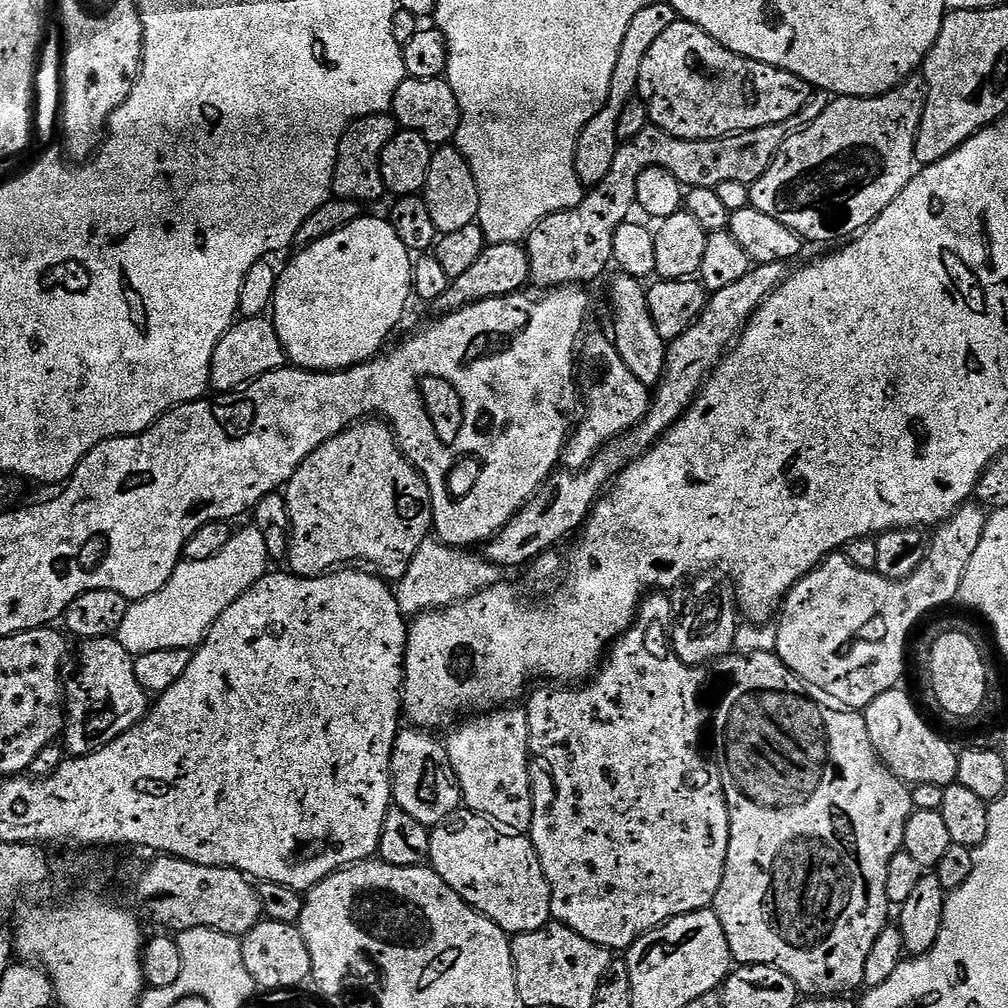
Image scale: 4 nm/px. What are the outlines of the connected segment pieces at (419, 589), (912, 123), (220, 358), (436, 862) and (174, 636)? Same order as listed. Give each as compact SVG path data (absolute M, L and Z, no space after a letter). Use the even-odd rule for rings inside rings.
M439 538L424 540L409 562L406 574L402 574L402 578L394 584L401 614L406 618L415 618L421 612L448 608L459 600L470 598L490 586L501 583L501 569L484 559L483 555L476 553L475 556L472 552L475 551L454 548Z
M913 74L908 79L903 80L896 88L892 88L881 96L842 96L833 99L832 104L826 106L822 118L818 118L813 124L801 128L798 132L793 132L786 138L786 142L782 146L782 150L778 150L774 162L770 162L770 170L766 170L766 174L762 174L762 178L758 178L758 182L750 185L752 190L751 207L762 210L762 214L770 214L770 218L778 218L778 222L782 222L782 226L790 226L790 230L794 230L805 242L813 240L816 244L833 243L832 245L835 245L837 242L847 241L863 232L869 224L874 222L874 218L878 218L878 214L882 214L882 210L886 210L886 206L890 206L890 202L894 202L894 198L898 198L898 194L902 194L905 186L912 181L914 169L917 167L914 146L924 113L925 95L923 75Z
M267 315L258 318L240 318L228 329L214 350L208 383L213 393L235 392L245 384L251 384L253 380L265 376L267 372L283 368L288 363L289 358L284 353L282 338L278 338L278 330Z
M461 810L450 814L450 818L431 829L428 864L438 874L438 878L442 878L442 882L454 890L454 894L458 894L475 912L481 912L493 920L506 933L533 932L552 920L550 886L531 839L504 840L504 836L496 836L496 832L492 832L484 820L476 820L472 812Z
M248 526L241 532L240 529L233 531L230 542L226 542L226 546L222 546L222 550L218 550L218 554L214 554L214 558L184 560L174 570L170 582L166 582L166 586L162 590L158 590L158 594L150 594L144 600L129 603L126 618L122 618L122 626L117 630L115 639L119 640L122 647L131 652L133 657L145 656L147 652L154 650L195 649L204 643L204 638L211 630L212 623L231 604L238 602L238 598L242 598L242 594L246 594L246 590L250 590L250 586L254 586L254 582L262 579L269 568L270 561L266 542L262 542L260 531L255 526Z

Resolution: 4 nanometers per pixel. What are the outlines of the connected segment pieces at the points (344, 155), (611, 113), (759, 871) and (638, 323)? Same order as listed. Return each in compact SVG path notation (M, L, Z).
M386 112L358 118L344 131L332 179L332 196L335 199L365 202L364 200L376 200L385 195L380 159L382 150L386 150L397 131L396 117Z
M657 2L654 6L646 6L639 12L636 17L630 21L630 26L626 29L626 38L622 38L622 50L618 50L618 63L614 66L614 78L610 78L610 94L608 101L602 106L602 110L598 110L598 114L594 114L594 118L590 118L590 122L586 122L586 126L582 130L582 134L576 143L576 173L581 184L591 186L602 182L602 178L606 178L606 174L610 174L610 166L614 166L614 154L621 145L621 140L616 137L618 134L618 122L622 118L622 110L632 101L638 92L638 70L642 70L642 58L646 58L646 54L650 51L650 46L654 46L654 42L669 26L678 19L676 12L672 9L671 3Z
M753 652L745 660L748 661L737 670L736 677L733 678L732 685L728 688L728 693L721 698L720 705L716 708L716 760L714 759L714 764L722 778L722 790L726 794L726 806L730 814L730 846L726 854L726 870L722 874L722 886L718 886L718 894L714 901L714 911L718 922L722 922L722 930L726 934L726 942L732 951L732 959L737 965L761 964L762 966L774 966L778 970L782 970L782 974L786 974L796 983L797 993L803 994L808 998L814 996L842 996L852 994L852 991L854 991L856 987L859 989L864 983L866 957L869 956L870 949L874 946L874 942L878 942L878 934L882 934L882 930L889 927L890 924L890 920L888 920L890 905L886 898L886 866L890 866L890 858L894 858L894 854L903 849L906 822L911 818L914 811L912 807L912 794L909 785L905 784L903 780L899 780L899 778L893 774L892 769L886 767L886 765L881 762L880 755L874 750L874 746L870 742L870 734L866 730L864 717L859 711L849 710L843 706L833 706L827 699L814 694L813 689L809 688L804 681L799 680L797 676L780 661L779 656L777 656L775 652Z
M616 274L612 280L612 320L616 325L611 335L622 362L626 362L626 370L630 370L630 374L634 374L634 378L638 378L638 382L645 384L649 390L655 389L664 373L668 346L662 334L654 330L645 285L633 276Z

